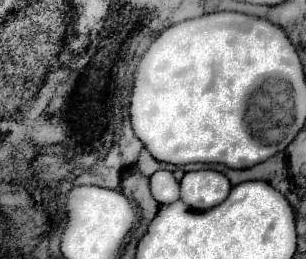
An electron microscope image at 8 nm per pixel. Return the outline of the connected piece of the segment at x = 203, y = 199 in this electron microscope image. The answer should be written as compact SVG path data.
M190 171L180 181L180 199L192 209L210 209L222 203L232 189L226 175L218 171Z

